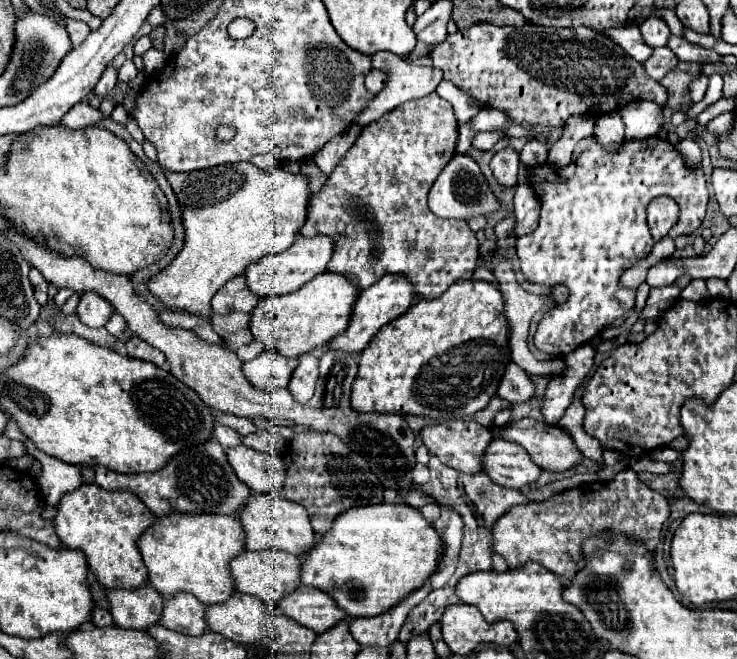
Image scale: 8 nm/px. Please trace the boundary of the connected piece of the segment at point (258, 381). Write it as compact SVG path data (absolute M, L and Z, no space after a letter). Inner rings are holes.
M266 349L252 361L244 363L244 375L256 389L276 391L288 387L294 367L296 367L296 359Z

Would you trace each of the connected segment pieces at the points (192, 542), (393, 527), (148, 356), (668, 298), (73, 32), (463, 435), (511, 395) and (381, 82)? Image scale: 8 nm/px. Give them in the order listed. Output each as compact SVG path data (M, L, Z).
M170 511L168 515L156 517L154 525L140 535L138 549L148 569L148 585L154 587L162 597L170 597L172 593L186 591L192 593L198 601L204 601L204 605L212 605L212 603L226 601L234 591L228 561L244 551L244 531L240 529L240 521L234 519L232 515Z
M378 503L366 507L352 507L340 513L332 521L332 527L322 537L318 537L316 545L302 555L300 579L304 585L328 593L350 619L372 617L394 607L416 587L422 587L422 583L434 573L438 565L440 549L442 541L440 537L436 537L436 531L426 523L422 513L410 505Z
M130 337L130 339L124 343L124 347L126 347L126 353L128 353L130 357L142 359L142 361L148 361L148 363L154 363L156 367L162 367L164 361L166 361L166 357L164 357L158 349L152 349L148 343L140 341L138 337Z
M676 285L650 289L648 301L644 309L638 313L638 319L658 319L678 297L680 297L680 289Z
M66 17L66 31L72 39L72 47L82 45L84 39L90 35L90 29L84 21L76 21L76 19L70 19L70 17Z
M454 421L450 425L426 425L420 429L420 439L428 447L430 455L438 457L444 465L464 471L464 473L478 473L482 471L480 457L484 449L488 447L488 441L492 441L492 433L488 433L488 427L482 427L476 421Z
M512 363L508 365L508 373L504 373L504 381L500 383L498 395L510 403L526 403L534 399L536 385L524 369Z
M372 69L366 77L366 89L372 93L380 93L386 87L386 83L388 83L388 77L380 69Z

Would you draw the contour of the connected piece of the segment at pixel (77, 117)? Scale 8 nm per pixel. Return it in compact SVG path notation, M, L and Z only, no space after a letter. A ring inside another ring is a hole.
M86 101L76 103L64 117L62 117L62 125L68 129L84 129L90 125L96 125L102 119L102 113L98 109L94 109L92 105L88 105Z

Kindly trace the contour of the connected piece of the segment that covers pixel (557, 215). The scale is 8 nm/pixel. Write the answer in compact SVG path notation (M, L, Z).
M658 137L644 139L642 143L624 143L614 155L606 153L602 145L592 145L586 149L576 161L576 173L572 179L562 179L554 169L548 165L538 165L532 171L532 187L542 203L540 225L534 233L518 237L518 257L520 269L524 277L532 283L544 285L566 285L570 289L570 297L564 305L550 309L534 335L536 347L550 353L550 355L568 355L576 347L594 339L602 327L608 327L614 319L628 315L634 309L634 289L622 289L618 285L620 269L630 267L638 259L644 259L652 251L652 235L646 221L646 207L654 197L668 195L680 205L680 221L676 225L678 235L694 233L706 215L708 205L708 191L702 165L690 171L680 153L671 143L662 141Z

